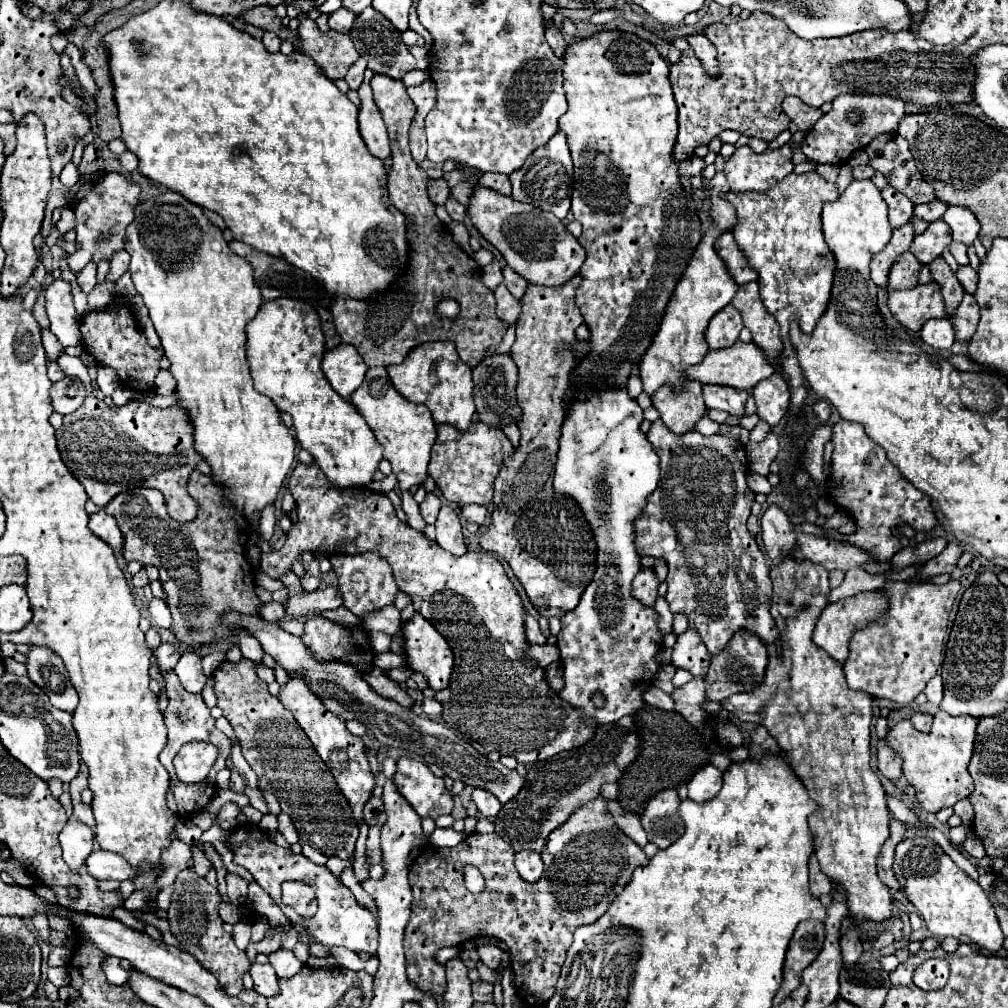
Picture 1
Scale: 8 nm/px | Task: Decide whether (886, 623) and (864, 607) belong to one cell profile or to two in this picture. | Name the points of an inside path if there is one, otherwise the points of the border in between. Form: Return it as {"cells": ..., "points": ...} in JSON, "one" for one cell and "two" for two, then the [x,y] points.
{"cells":"two","points":[[842,664],[844,664],[849,655],[850,637],[857,630],[870,625],[874,619],[877,619],[888,608],[887,594],[882,590]]}

